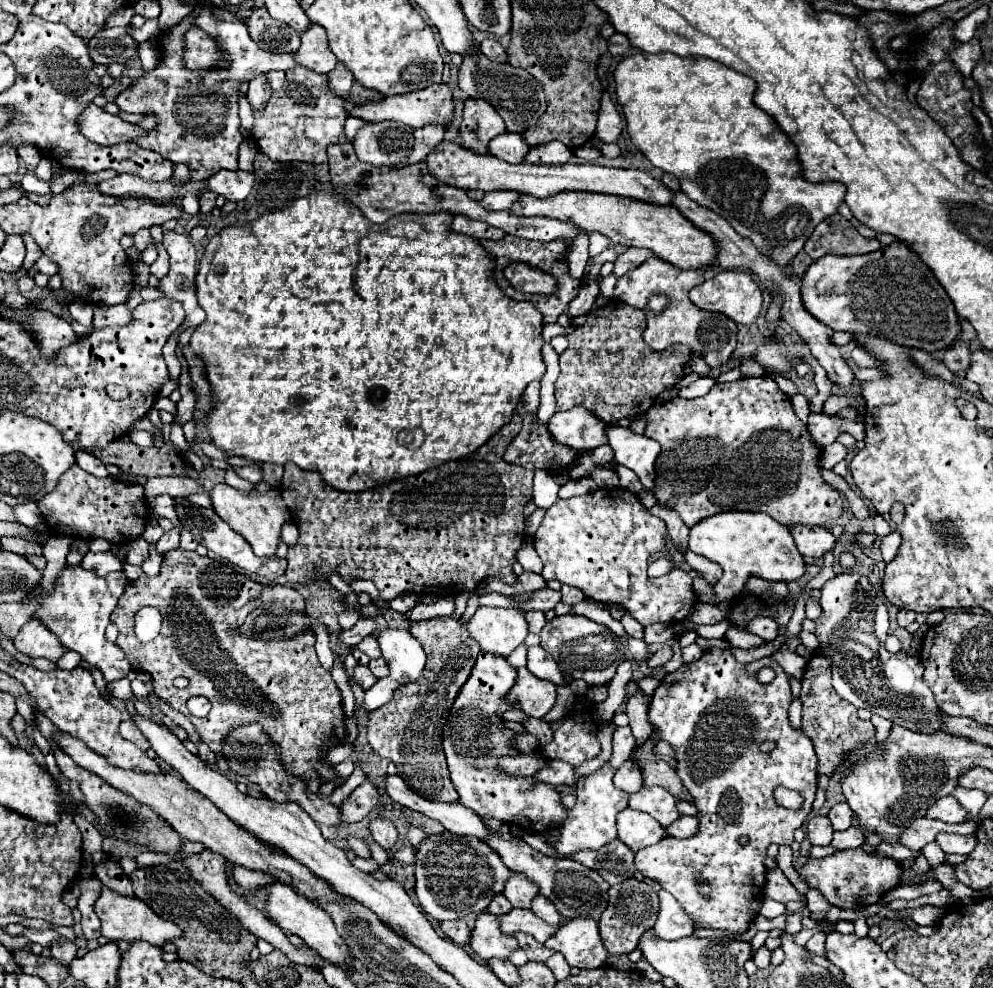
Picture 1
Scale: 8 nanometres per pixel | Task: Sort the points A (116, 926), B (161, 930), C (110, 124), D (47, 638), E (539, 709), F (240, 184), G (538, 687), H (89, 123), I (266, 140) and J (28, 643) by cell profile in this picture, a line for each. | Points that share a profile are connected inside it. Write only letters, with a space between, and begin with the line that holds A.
A B
C H
D J
E G
F
I

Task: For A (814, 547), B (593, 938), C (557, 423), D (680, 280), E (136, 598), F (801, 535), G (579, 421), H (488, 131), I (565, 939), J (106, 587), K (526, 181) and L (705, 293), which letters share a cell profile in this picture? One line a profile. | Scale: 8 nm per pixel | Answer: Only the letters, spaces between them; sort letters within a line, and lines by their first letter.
A F
B I
C G
D
E
H
J
K
L

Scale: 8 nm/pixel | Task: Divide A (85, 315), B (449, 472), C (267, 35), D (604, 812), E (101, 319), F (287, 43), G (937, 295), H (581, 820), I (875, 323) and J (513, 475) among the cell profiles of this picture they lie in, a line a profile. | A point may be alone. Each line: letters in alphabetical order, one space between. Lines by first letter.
A
B J
C F
D H
E
G I

